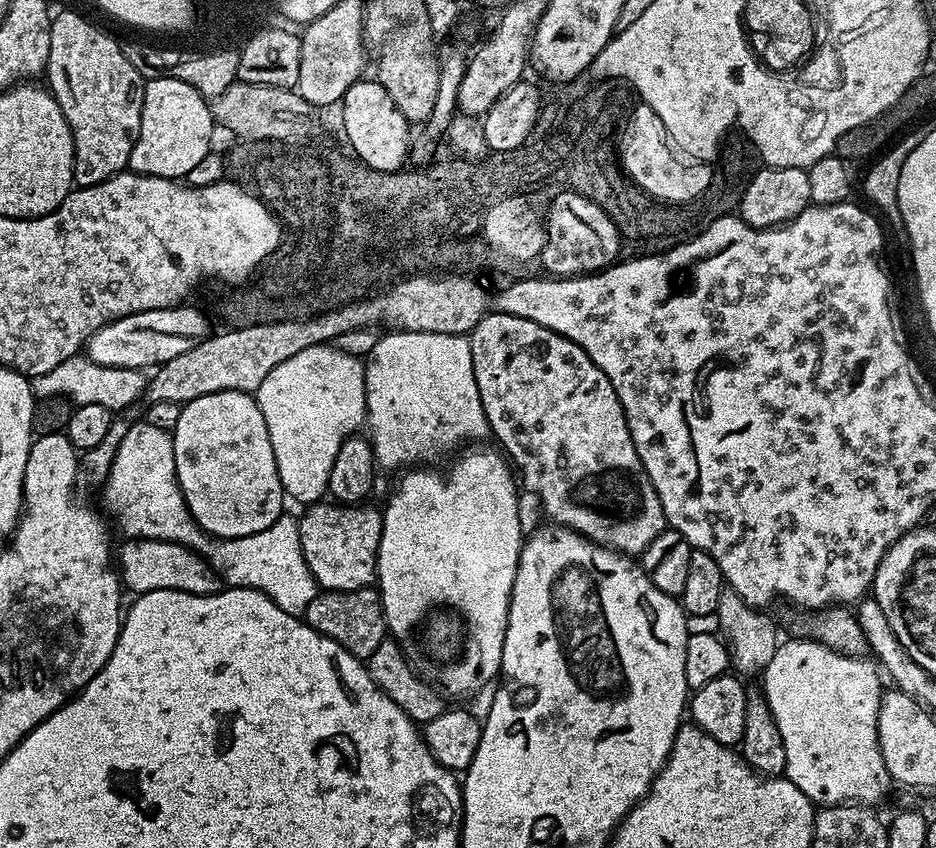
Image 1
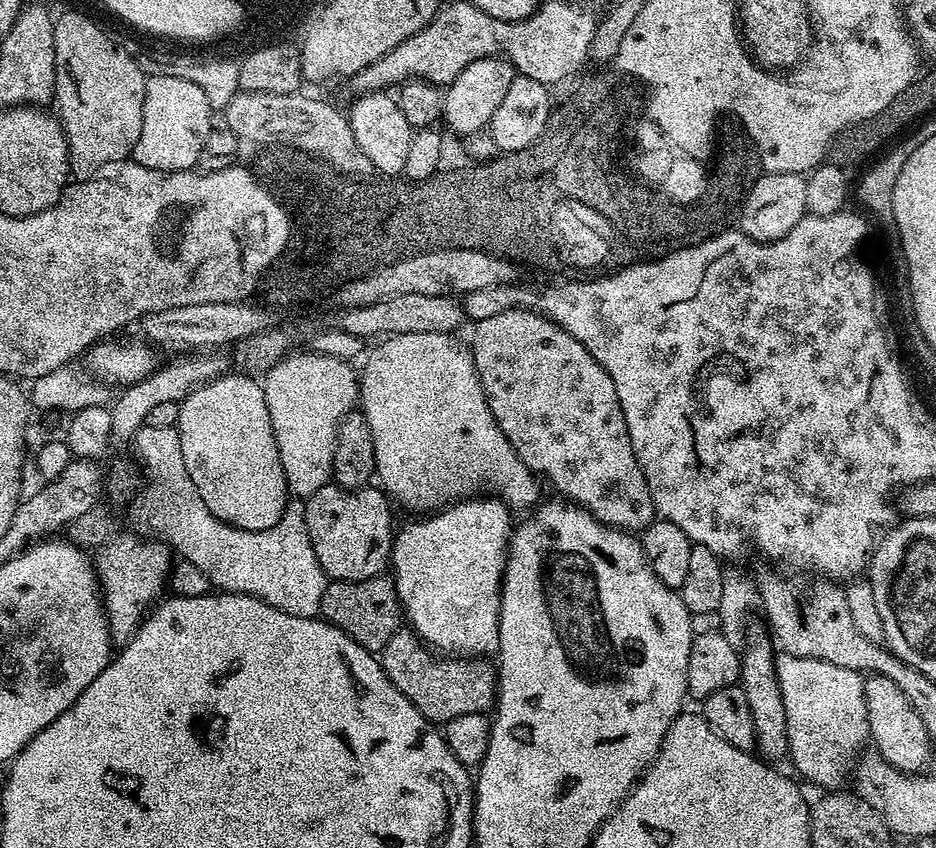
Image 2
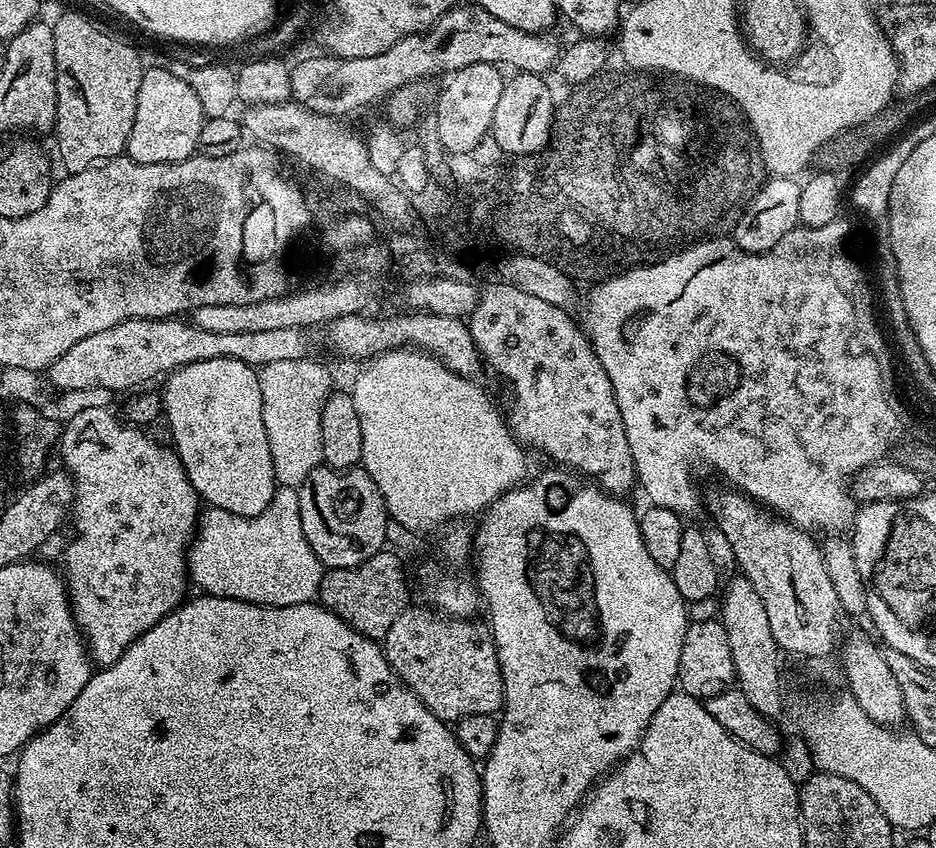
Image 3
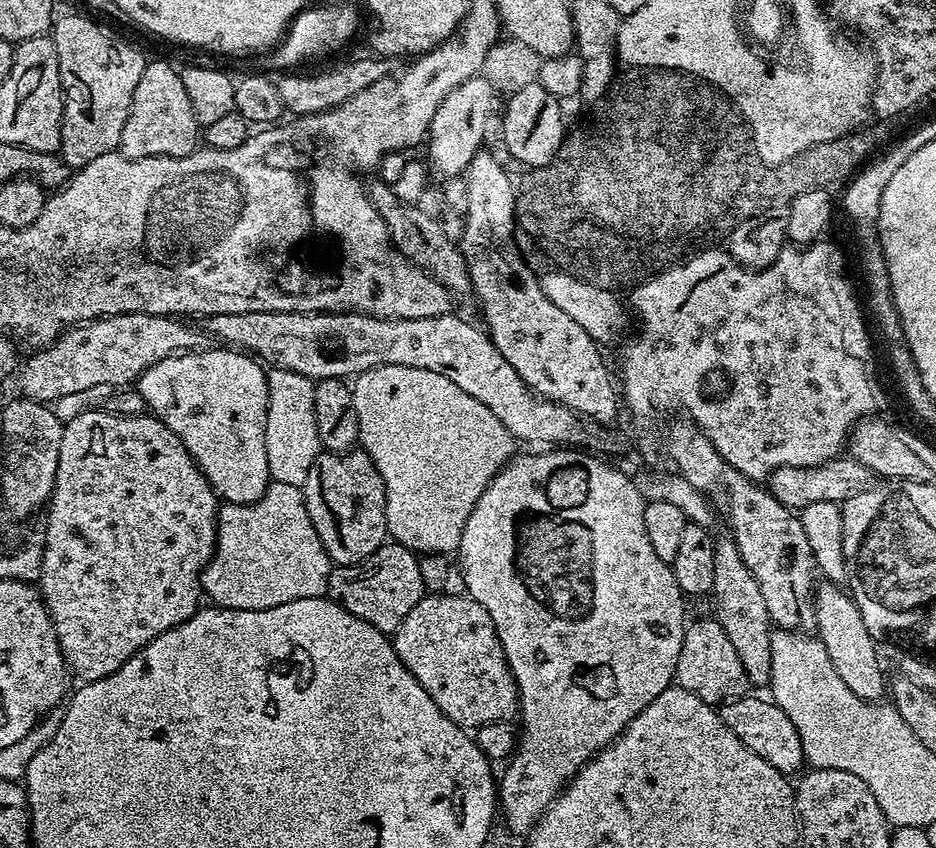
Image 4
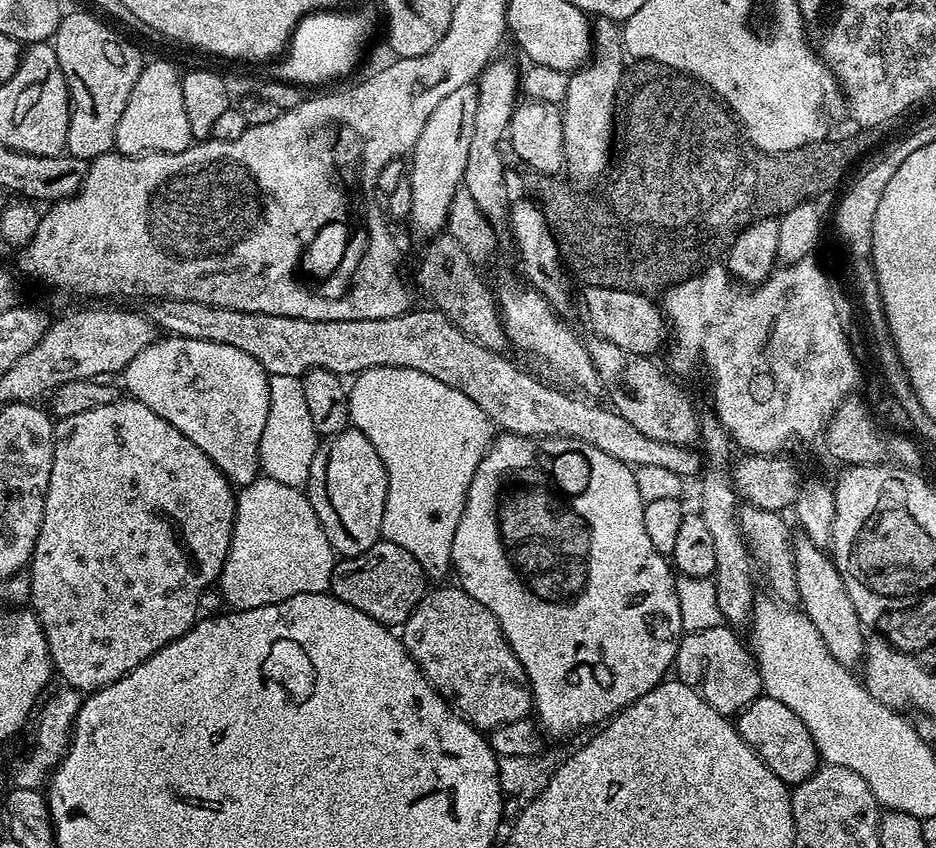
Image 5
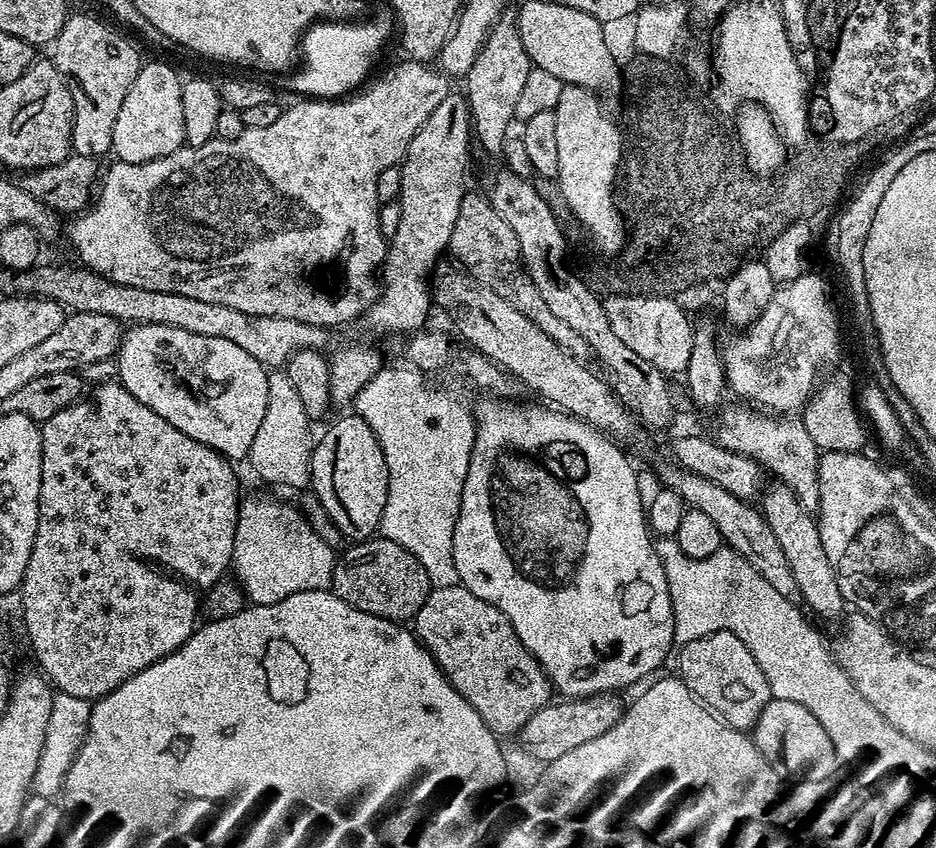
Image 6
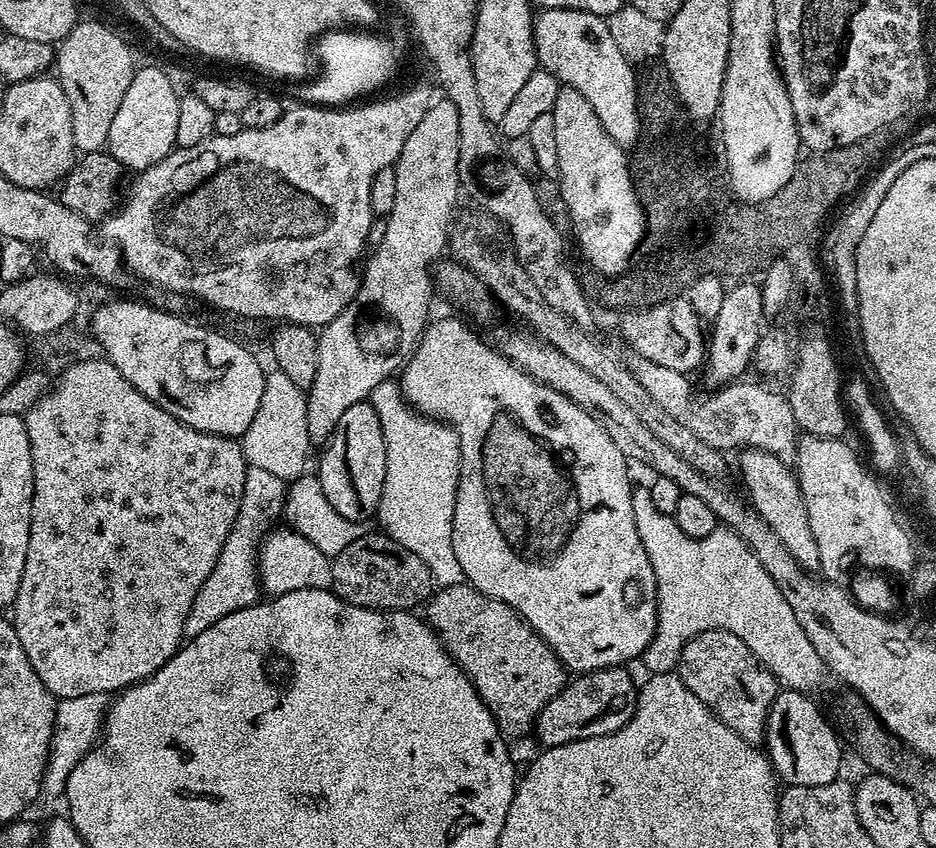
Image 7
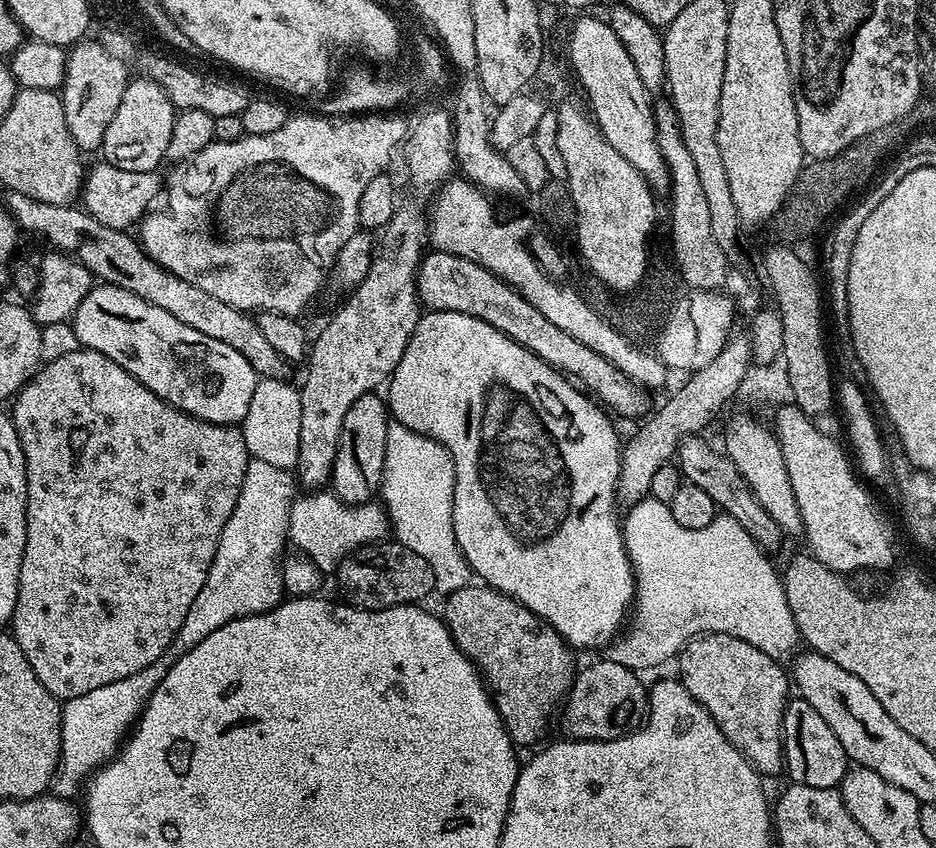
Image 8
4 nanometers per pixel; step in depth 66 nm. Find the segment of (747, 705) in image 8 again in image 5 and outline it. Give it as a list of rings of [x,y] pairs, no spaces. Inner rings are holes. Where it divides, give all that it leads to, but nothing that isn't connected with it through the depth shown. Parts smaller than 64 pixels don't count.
[[[719,623],[706,630],[681,635],[674,665],[675,675],[681,682],[697,689],[709,706],[729,718],[762,695],[760,670],[753,653],[749,645],[745,641],[744,645],[731,631],[735,632]]]

